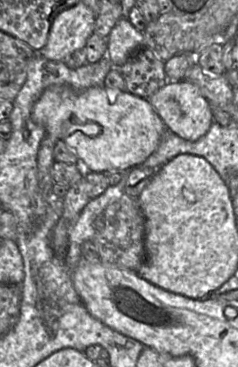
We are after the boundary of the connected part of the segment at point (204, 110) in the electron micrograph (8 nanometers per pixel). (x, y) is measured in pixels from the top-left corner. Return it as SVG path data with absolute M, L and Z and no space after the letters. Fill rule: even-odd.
M169 82L148 99L167 129L179 137L196 141L203 137L214 122L209 101L191 82Z

